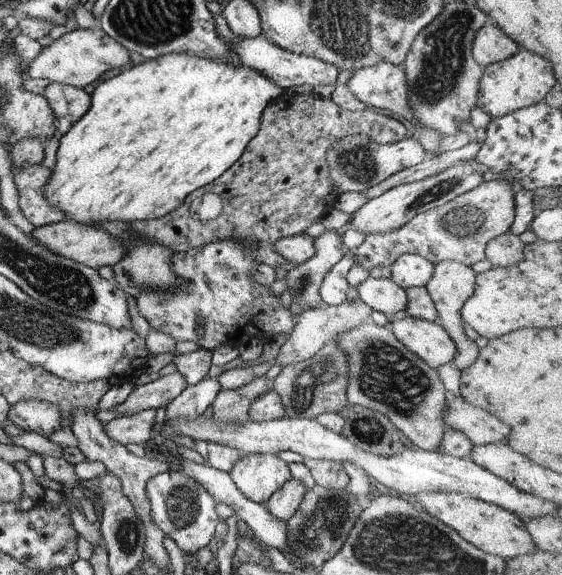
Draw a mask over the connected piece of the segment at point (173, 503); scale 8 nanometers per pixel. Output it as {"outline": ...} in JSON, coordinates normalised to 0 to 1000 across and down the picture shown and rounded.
{"outline":[[[304,812],[281,824],[260,842],[262,864],[269,875],[269,903],[306,936],[329,967],[349,960],[374,944],[388,906],[383,868],[351,837],[338,833],[324,816]]]}

